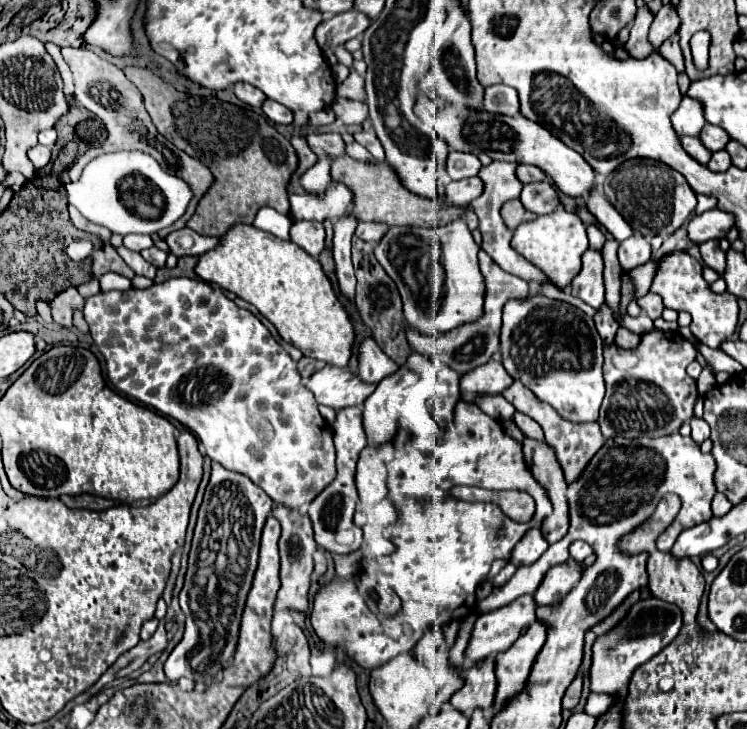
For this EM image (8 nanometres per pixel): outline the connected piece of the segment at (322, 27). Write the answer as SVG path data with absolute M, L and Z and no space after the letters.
M347 10L343 14L337 14L333 18L327 18L315 28L315 38L321 50L337 48L345 44L347 40L355 38L357 34L365 32L369 26L369 18L357 10Z

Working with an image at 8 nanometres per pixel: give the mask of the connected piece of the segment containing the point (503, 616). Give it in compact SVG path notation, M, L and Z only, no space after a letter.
M523 594L499 610L481 614L473 626L465 656L477 662L485 656L497 656L507 650L517 640L521 630L537 618L535 610L537 604L533 594Z

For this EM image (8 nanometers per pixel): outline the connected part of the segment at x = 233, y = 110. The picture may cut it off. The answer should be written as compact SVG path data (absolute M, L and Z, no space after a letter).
M125 68L125 74L143 94L145 108L157 130L179 150L207 164L215 178L213 186L199 200L195 214L187 222L189 228L203 236L223 236L227 228L239 220L241 224L253 224L257 210L263 206L289 214L287 182L297 170L297 154L287 138L283 138L271 124L265 124L265 116L259 110L251 106L235 106L215 96L191 96L179 92L145 68Z

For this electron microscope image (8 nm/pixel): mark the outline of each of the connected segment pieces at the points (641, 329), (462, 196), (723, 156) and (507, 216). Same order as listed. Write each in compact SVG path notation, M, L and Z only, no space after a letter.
M617 314L617 322L635 334L645 334L645 332L653 330L653 320L647 314L639 314L637 318L631 318L631 316L619 318L619 314Z
M477 176L457 180L457 182L449 182L445 186L447 202L453 206L469 206L471 200L475 200L481 192L483 192L483 182Z
M719 150L719 152L715 152L713 156L711 156L711 160L709 160L709 164L707 164L713 172L725 172L729 166L731 166L731 158L729 158L729 154L725 152L725 150Z
M519 198L505 202L503 208L501 208L501 216L503 216L503 222L507 224L507 228L511 228L511 230L515 230L523 222L531 222L531 220L537 218L537 214L523 208Z

